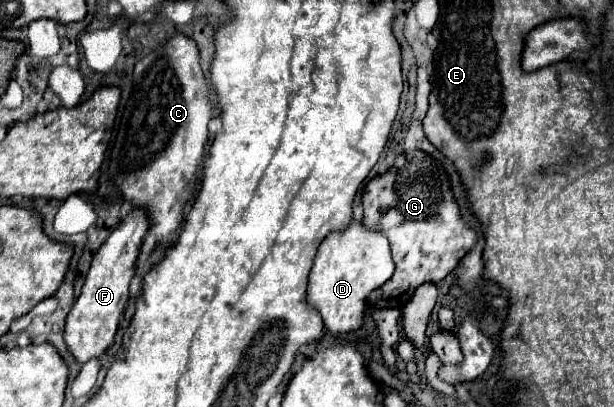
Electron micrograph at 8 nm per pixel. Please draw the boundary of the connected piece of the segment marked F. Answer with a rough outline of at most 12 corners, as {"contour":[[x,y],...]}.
{"contour":[[133,208],[93,256],[65,324],[99,360],[129,298],[149,218]]}

